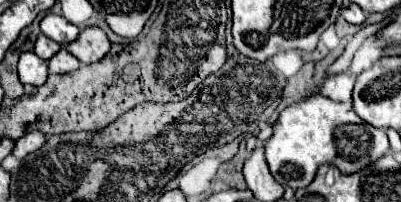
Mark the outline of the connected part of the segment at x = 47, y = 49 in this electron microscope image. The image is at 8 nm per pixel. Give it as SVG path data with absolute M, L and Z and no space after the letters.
M39 34L37 44L35 44L35 54L37 54L39 58L43 58L43 60L51 60L59 50L61 50L61 46L59 46L59 44L55 44L55 42L53 42L53 40L49 40L47 36Z

